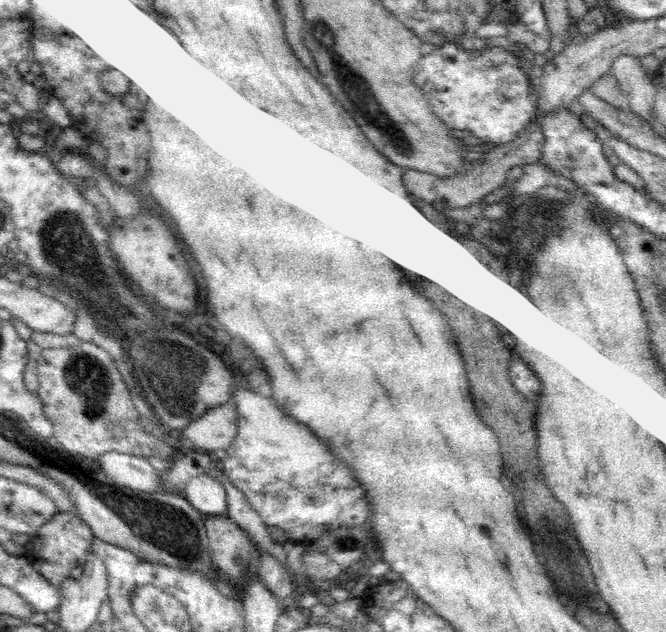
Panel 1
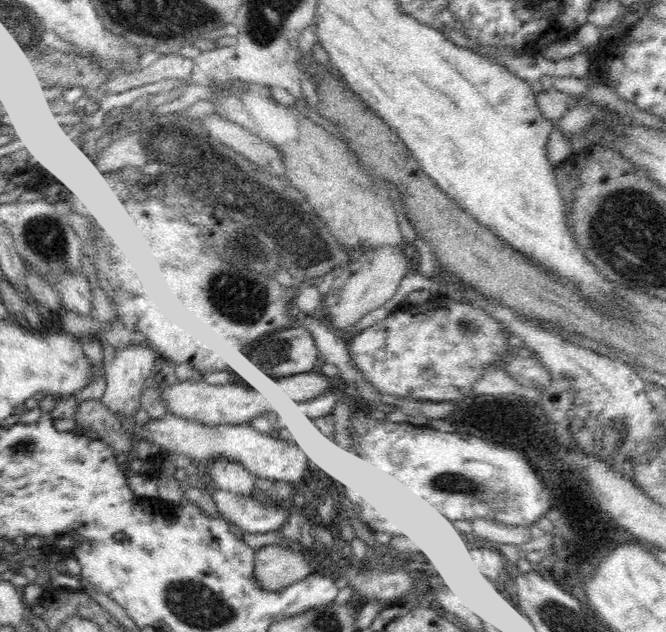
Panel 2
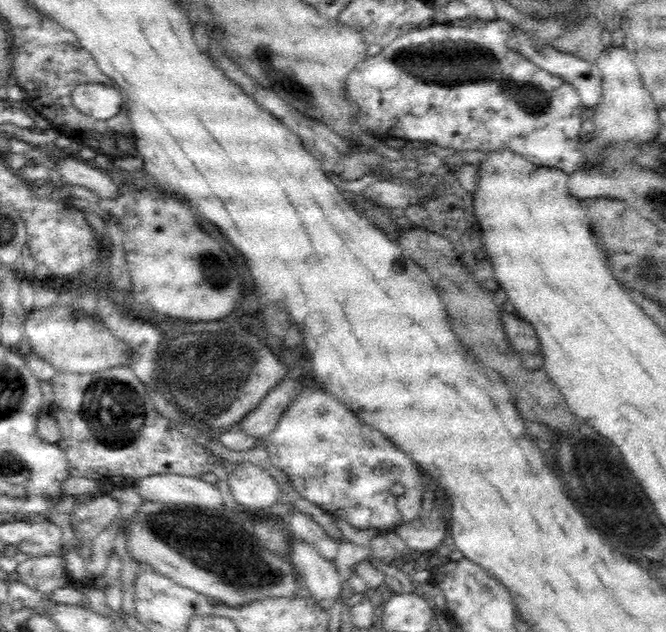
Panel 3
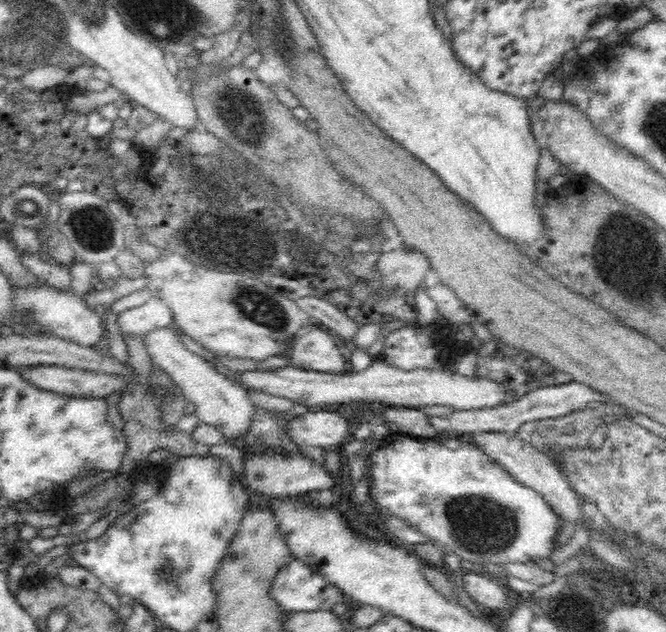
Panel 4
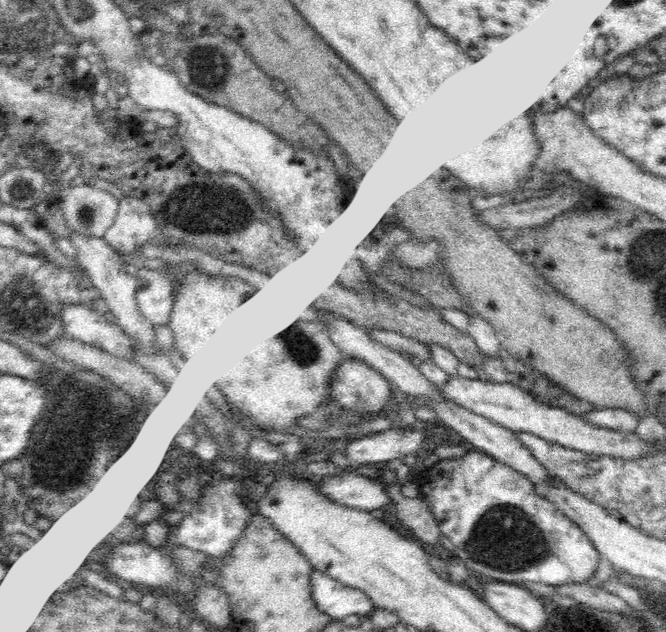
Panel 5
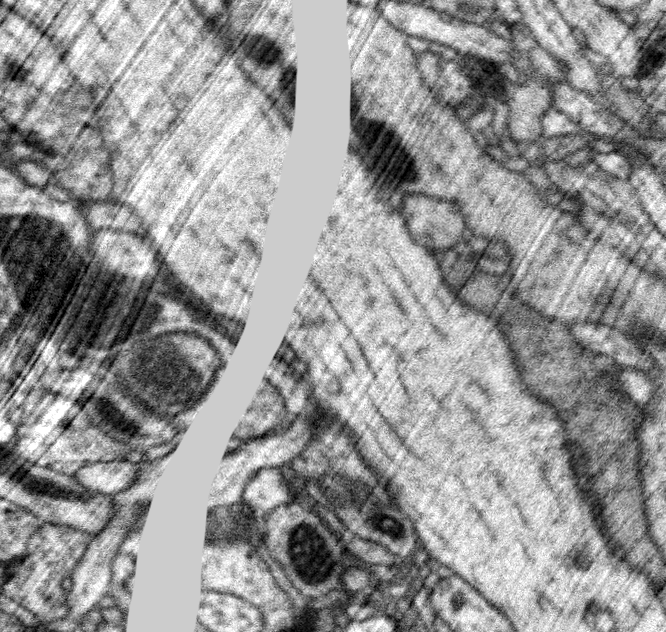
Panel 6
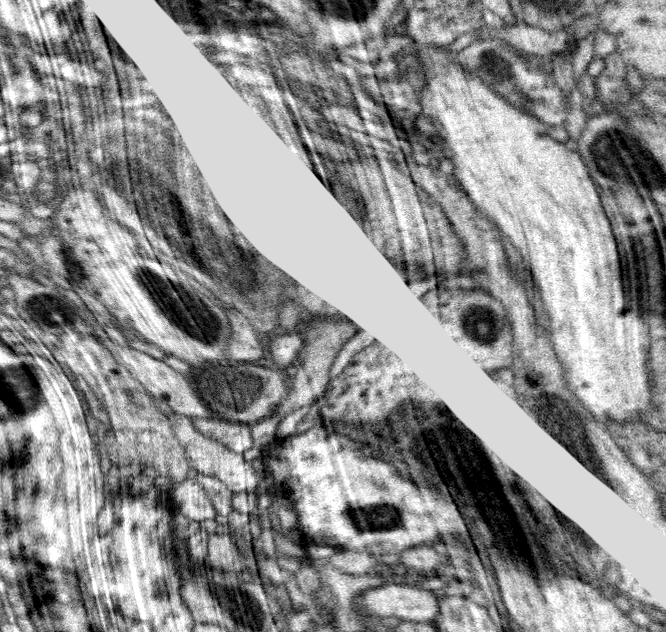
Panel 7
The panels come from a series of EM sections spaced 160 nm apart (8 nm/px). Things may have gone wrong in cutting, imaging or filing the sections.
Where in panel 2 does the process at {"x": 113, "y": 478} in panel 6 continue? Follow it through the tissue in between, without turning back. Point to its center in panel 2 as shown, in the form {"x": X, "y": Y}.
{"x": 246, "y": 514}

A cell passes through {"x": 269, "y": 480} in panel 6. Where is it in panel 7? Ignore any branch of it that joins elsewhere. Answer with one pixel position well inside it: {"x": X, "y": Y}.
{"x": 211, "y": 458}

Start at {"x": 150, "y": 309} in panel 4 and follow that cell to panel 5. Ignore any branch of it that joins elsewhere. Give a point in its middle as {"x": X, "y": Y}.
{"x": 154, "y": 292}

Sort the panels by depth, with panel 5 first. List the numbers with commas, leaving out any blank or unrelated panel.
5, 4, 2, 7, 3, 1, 6

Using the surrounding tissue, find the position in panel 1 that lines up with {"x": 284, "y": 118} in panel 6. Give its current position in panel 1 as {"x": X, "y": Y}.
{"x": 353, "y": 117}

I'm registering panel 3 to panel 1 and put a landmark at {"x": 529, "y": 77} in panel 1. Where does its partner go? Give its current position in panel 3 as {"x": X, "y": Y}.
{"x": 495, "y": 60}

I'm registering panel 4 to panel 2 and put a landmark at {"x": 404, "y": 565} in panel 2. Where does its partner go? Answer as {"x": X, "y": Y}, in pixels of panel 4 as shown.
{"x": 407, "y": 569}

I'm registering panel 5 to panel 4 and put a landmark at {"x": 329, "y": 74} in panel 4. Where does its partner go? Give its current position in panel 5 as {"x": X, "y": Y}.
{"x": 309, "y": 32}

